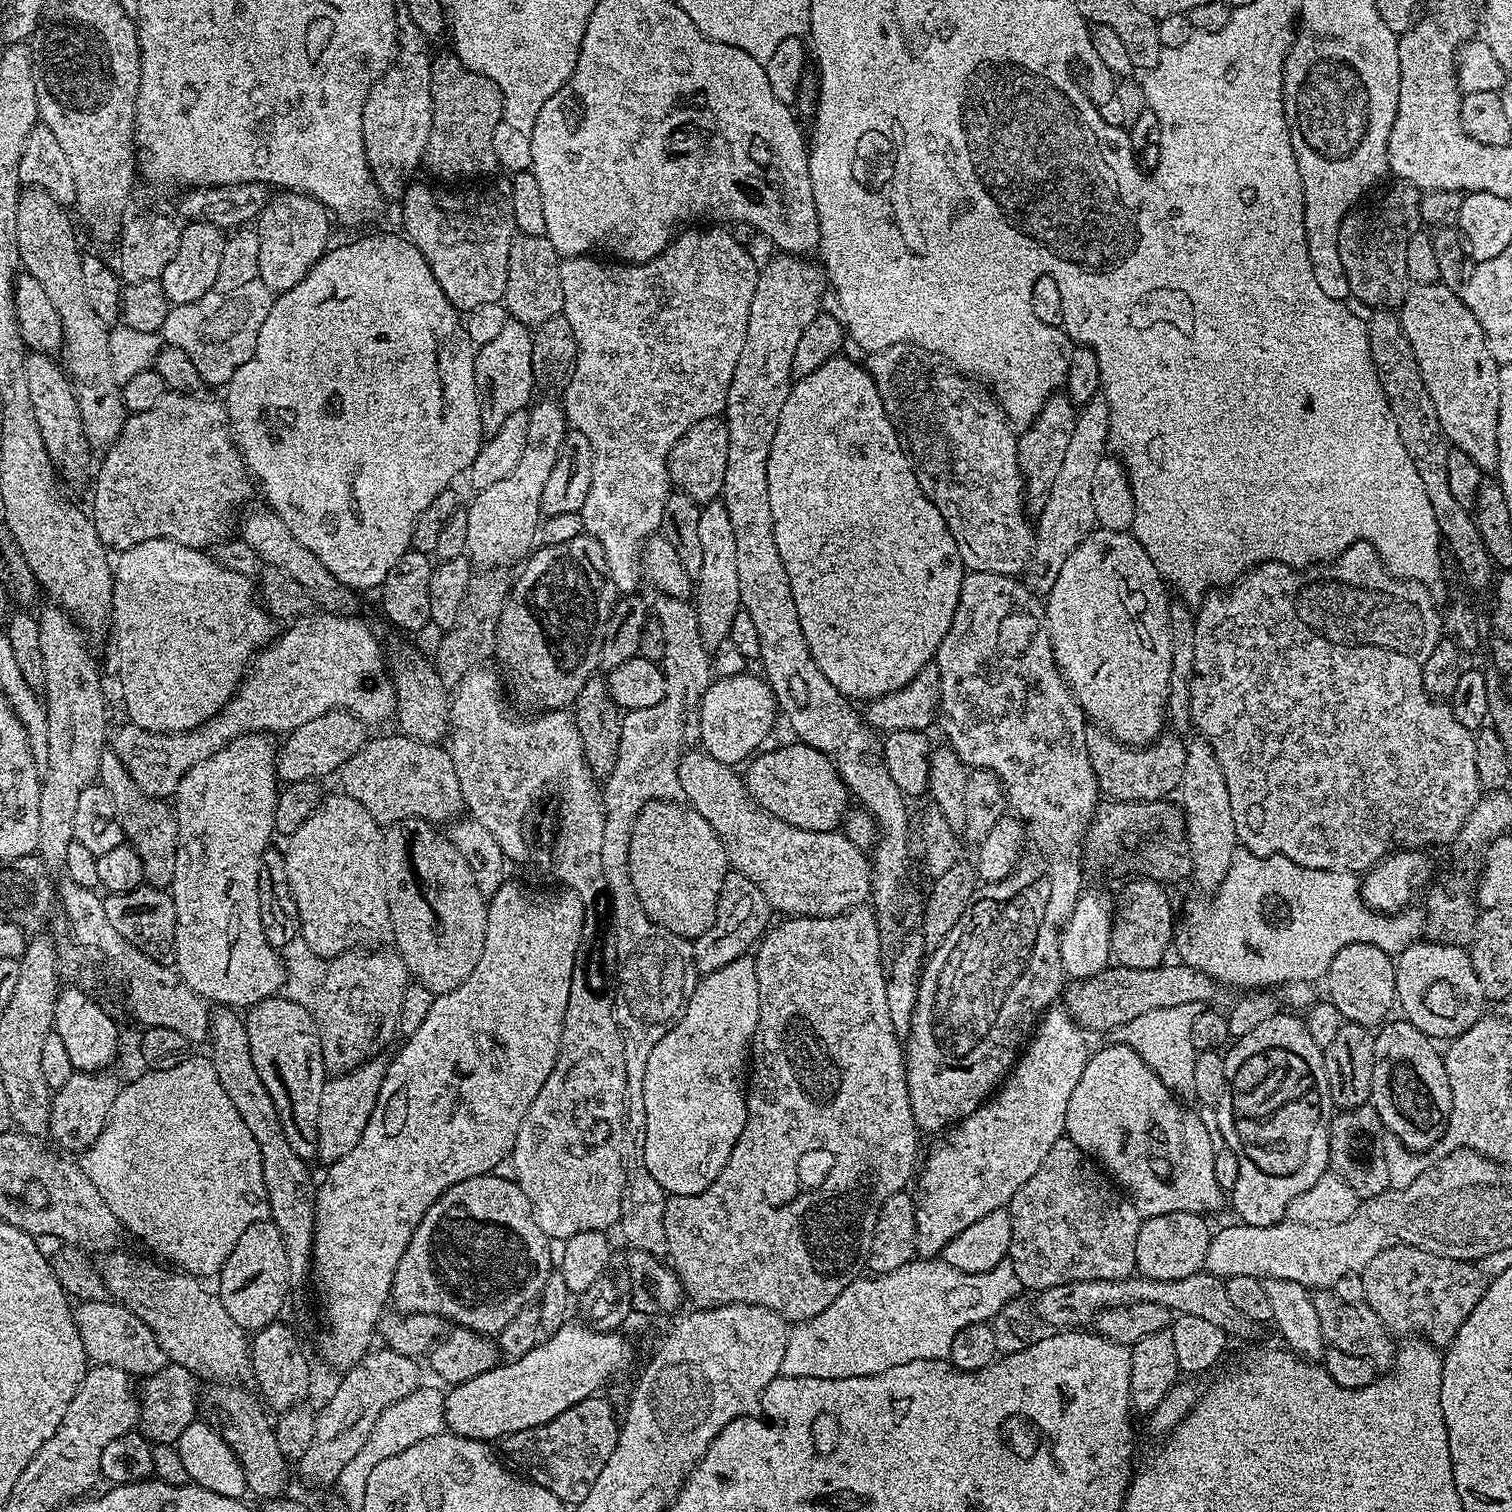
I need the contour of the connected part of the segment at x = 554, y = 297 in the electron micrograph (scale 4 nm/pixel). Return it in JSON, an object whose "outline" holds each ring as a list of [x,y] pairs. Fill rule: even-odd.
{"outline":[[[517,234],[512,237],[510,258],[506,262],[506,290],[502,301],[511,319],[535,330],[539,324],[546,322],[546,318],[554,318],[563,313],[561,259],[545,235]]]}

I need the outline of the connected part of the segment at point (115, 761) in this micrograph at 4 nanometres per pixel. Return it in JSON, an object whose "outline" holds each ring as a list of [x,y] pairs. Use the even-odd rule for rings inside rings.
{"outline":[[[105,750],[101,754],[98,783],[106,790],[106,794],[110,794],[110,802],[114,802],[114,810],[124,831],[125,841],[132,845],[138,858],[142,858],[145,881],[153,888],[171,889],[178,842],[178,826],[173,805],[167,799],[142,791],[138,782],[130,778],[116,753],[111,750]]]}

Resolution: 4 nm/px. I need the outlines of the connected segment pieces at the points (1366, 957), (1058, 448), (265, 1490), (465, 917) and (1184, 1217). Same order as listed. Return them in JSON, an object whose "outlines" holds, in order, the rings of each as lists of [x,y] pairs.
{"outlines":[[[[1347,944],[1330,962],[1326,977],[1327,999],[1350,1024],[1375,1029],[1389,1019],[1396,998],[1396,960],[1389,953],[1369,944]]],[[[1057,394],[1048,399],[1046,406],[1042,406],[1042,410],[1032,419],[1032,423],[1019,433],[1016,441],[1016,457],[1020,476],[1024,479],[1024,506],[1029,517],[1039,518],[1042,510],[1046,510],[1050,489],[1053,488],[1062,466],[1066,445],[1070,443],[1077,411],[1077,405],[1073,404],[1069,396]]],[[[220,1386],[215,1389],[216,1393],[212,1396],[211,1419],[220,1437],[234,1450],[244,1471],[248,1492],[258,1496],[260,1500],[279,1499],[287,1493],[284,1491],[288,1488],[290,1462],[284,1457],[282,1450],[278,1450],[274,1424],[269,1413],[253,1393],[252,1397],[246,1389],[240,1387],[244,1386]]],[[[401,820],[391,825],[382,836],[382,863],[388,923],[391,939],[396,939],[395,951],[404,959],[409,977],[439,994],[458,990],[458,986],[474,974],[474,966],[478,966],[478,958],[482,958],[482,942],[486,942],[488,906],[478,890],[478,882],[474,882],[474,874],[470,874],[470,866],[466,866],[466,858],[458,854],[443,831],[435,832],[432,828],[435,827],[426,820]]],[[[1171,1212],[1147,1217],[1138,1230],[1136,1243],[1136,1272],[1150,1280],[1170,1282],[1190,1278],[1204,1268],[1204,1259],[1212,1232],[1203,1215],[1198,1212]]]]}

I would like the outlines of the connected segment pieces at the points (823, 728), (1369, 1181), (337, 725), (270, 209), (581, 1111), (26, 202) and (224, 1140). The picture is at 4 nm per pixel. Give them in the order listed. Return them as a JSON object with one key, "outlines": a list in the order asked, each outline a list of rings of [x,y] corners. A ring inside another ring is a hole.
{"outlines":[[[[776,254],[772,257],[765,268],[759,269],[756,285],[754,286],[754,302],[750,302],[750,322],[746,322],[746,342],[742,342],[742,354],[738,354],[738,366],[734,366],[734,378],[730,378],[730,390],[726,394],[726,406],[722,413],[725,420],[728,422],[728,433],[730,434],[730,454],[726,458],[726,478],[724,479],[724,490],[722,499],[726,506],[726,514],[730,514],[730,526],[734,526],[734,546],[738,550],[738,594],[740,595],[740,606],[742,611],[750,614],[750,619],[754,622],[754,627],[758,630],[758,646],[760,647],[759,663],[764,664],[763,675],[769,687],[772,688],[773,697],[776,699],[777,709],[788,719],[788,724],[792,727],[792,732],[797,741],[802,744],[809,744],[814,750],[818,750],[822,754],[826,754],[832,759],[832,765],[836,768],[837,774],[842,778],[845,788],[854,797],[861,809],[874,817],[878,825],[878,839],[874,849],[874,859],[871,861],[872,865],[872,895],[870,897],[871,907],[876,914],[876,921],[880,927],[880,943],[885,949],[892,948],[892,960],[890,956],[889,964],[886,968],[886,1006],[890,1006],[890,1022],[894,1022],[894,1030],[897,1036],[901,1038],[908,1038],[911,1034],[912,1028],[912,1012],[915,1010],[916,995],[919,994],[920,975],[922,965],[926,960],[926,951],[923,934],[921,932],[921,903],[915,902],[916,898],[911,890],[904,885],[904,879],[908,876],[908,804],[905,794],[902,790],[898,790],[897,784],[894,783],[894,778],[890,778],[890,770],[886,770],[886,762],[884,761],[884,741],[881,733],[873,728],[868,723],[863,715],[860,716],[852,709],[853,704],[849,697],[843,696],[842,693],[834,686],[834,682],[830,682],[826,678],[826,674],[822,674],[822,670],[818,670],[818,666],[814,662],[814,658],[810,654],[810,650],[806,646],[806,638],[802,634],[802,624],[798,622],[798,606],[794,606],[794,594],[790,594],[790,578],[786,578],[786,566],[782,566],[782,554],[778,554],[778,546],[774,546],[774,518],[770,514],[770,498],[768,497],[768,483],[766,482],[766,466],[770,458],[770,446],[774,442],[774,430],[778,430],[778,414],[782,414],[782,405],[785,404],[786,398],[790,394],[794,377],[792,374],[792,363],[794,362],[794,349],[798,347],[798,342],[802,339],[802,330],[806,330],[806,326],[810,326],[810,322],[814,322],[814,318],[820,315],[822,305],[820,299],[824,296],[824,288],[826,292],[826,273],[819,263],[811,264],[811,259],[802,256],[793,256],[791,254]]],[[[1371,1103],[1337,1111],[1328,1126],[1328,1163],[1331,1171],[1343,1178],[1361,1201],[1373,1200],[1389,1191],[1384,1149],[1384,1123]]],[[[337,710],[327,712],[310,722],[302,722],[294,731],[283,737],[276,756],[276,775],[285,785],[303,780],[315,781],[316,776],[328,776],[339,773],[340,767],[365,744],[366,725],[363,720],[350,712]]],[[[284,190],[269,199],[254,221],[258,234],[258,274],[262,274],[262,282],[266,282],[269,292],[294,290],[294,286],[308,276],[309,270],[329,251],[331,223],[329,209],[300,192]]],[[[584,920],[570,978],[570,998],[566,1002],[560,1053],[556,1056],[554,1070],[550,1070],[550,1078],[546,1078],[526,1118],[522,1118],[510,1157],[516,1171],[516,1185],[522,1194],[526,1194],[526,1198],[530,1198],[532,1218],[538,1222],[542,1234],[546,1234],[552,1242],[569,1240],[574,1234],[586,1230],[604,1232],[620,1219],[624,1189],[622,1141],[626,1062],[622,1034],[616,1021],[615,975],[615,939],[606,935],[605,925],[599,920]]],[[[25,187],[18,202],[18,254],[23,271],[42,282],[42,290],[46,290],[54,310],[58,310],[64,335],[62,367],[76,389],[78,410],[82,414],[82,426],[89,445],[109,446],[123,430],[126,409],[121,385],[116,384],[111,370],[110,328],[98,314],[94,314],[94,306],[90,306],[90,298],[86,298],[80,261],[82,249],[76,245],[73,217],[70,212],[68,217],[68,212],[69,209],[54,202],[46,190]]],[[[194,1056],[184,1059],[182,1063],[170,1070],[145,1071],[145,1076],[130,1081],[125,1088],[123,1085],[116,1093],[102,1134],[98,1134],[94,1143],[84,1149],[78,1163],[80,1169],[86,1174],[86,1178],[90,1178],[94,1186],[98,1186],[98,1194],[106,1198],[106,1206],[114,1210],[114,1214],[127,1231],[129,1228],[146,1247],[153,1248],[158,1255],[165,1256],[168,1260],[173,1260],[176,1263],[173,1265],[185,1273],[197,1278],[205,1278],[204,1276],[215,1277],[220,1267],[226,1262],[226,1258],[230,1258],[230,1250],[238,1246],[238,1238],[242,1238],[242,1233],[249,1226],[254,1226],[254,1222],[269,1219],[270,1213],[266,1186],[262,1180],[262,1154],[258,1142],[254,1140],[254,1134],[250,1134],[246,1122],[242,1122],[238,1110],[234,1110],[234,1102],[230,1102],[226,1090],[222,1090],[211,1059],[204,1057],[203,1060],[200,1056]]]]}

